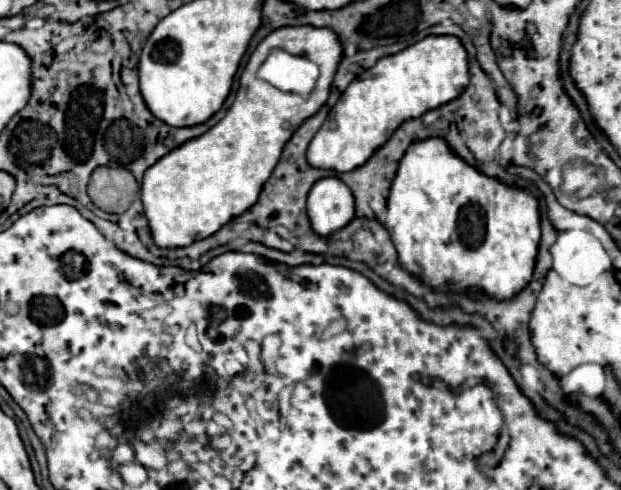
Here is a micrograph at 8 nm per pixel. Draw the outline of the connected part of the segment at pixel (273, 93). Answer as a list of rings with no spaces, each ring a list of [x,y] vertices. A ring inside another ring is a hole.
[[[280,27],[256,47],[240,75],[240,89],[226,117],[204,135],[182,143],[182,147],[176,147],[170,155],[158,159],[144,175],[142,203],[158,247],[186,247],[198,239],[210,237],[256,203],[282,155],[284,143],[304,119],[312,117],[326,103],[340,59],[342,43],[330,27]],[[274,49],[284,49],[318,65],[320,77],[310,97],[304,99],[298,93],[278,91],[256,77],[258,67]]]

